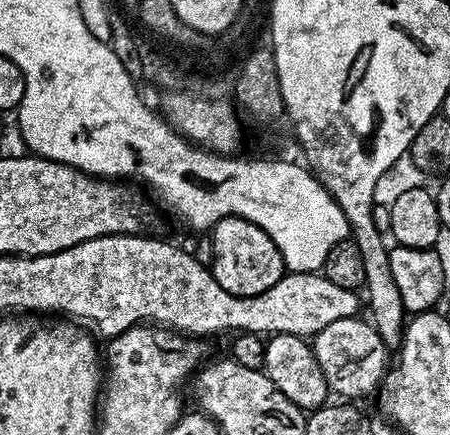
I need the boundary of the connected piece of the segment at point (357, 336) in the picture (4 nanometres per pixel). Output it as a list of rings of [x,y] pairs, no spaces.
[[[361,317],[331,321],[327,329],[319,329],[317,335],[312,336],[311,346],[330,392],[334,396],[342,395],[340,398],[345,401],[357,401],[360,395],[369,395],[373,390],[374,394],[382,386],[391,363],[390,352],[376,327],[372,322],[365,320],[364,323]]]

